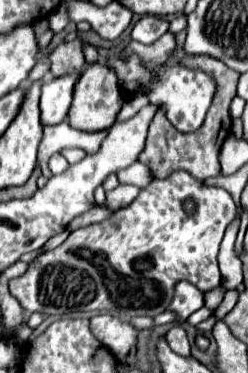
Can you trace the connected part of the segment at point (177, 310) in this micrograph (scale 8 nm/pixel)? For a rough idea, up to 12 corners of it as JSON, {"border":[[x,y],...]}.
{"border":[[178,282],[168,312],[184,322],[204,306],[204,294]]}

